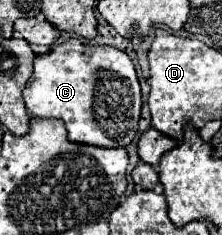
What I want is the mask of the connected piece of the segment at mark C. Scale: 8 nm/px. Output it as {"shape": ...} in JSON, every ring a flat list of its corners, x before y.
{"shape":[[69,39,63,45,53,47,47,55,35,59,33,75,23,89,23,99,31,117,37,119,61,119,67,127,67,137,73,143,97,145,97,147,127,147,137,131,141,117,141,87,135,67,125,51,115,47,93,47,79,39]]}

